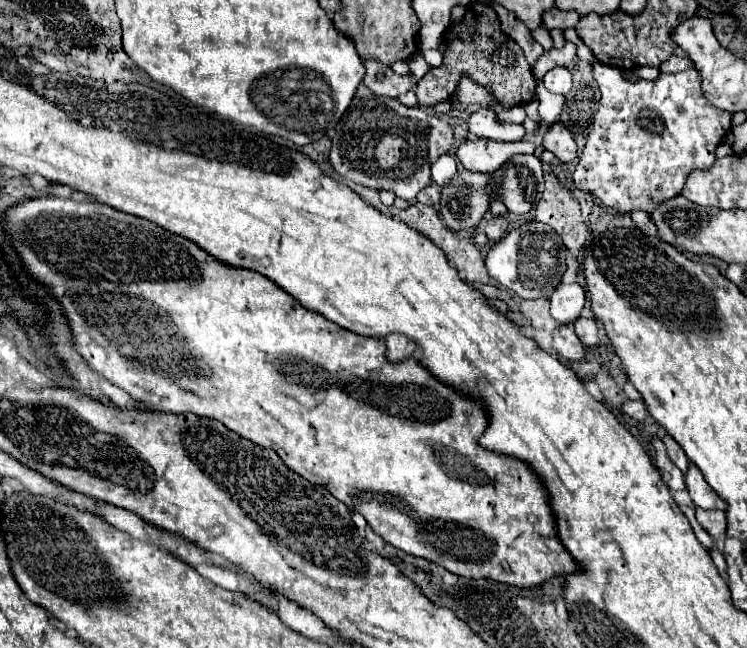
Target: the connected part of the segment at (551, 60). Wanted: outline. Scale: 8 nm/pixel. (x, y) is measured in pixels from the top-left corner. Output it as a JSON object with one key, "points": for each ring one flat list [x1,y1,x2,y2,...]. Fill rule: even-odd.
{"points":[[565,42,563,48,551,48,551,50,547,50,539,58,539,62,535,64,535,78,541,80,555,66,567,66,575,58,575,54,577,54,577,50,575,50,575,44,571,44,571,42]]}

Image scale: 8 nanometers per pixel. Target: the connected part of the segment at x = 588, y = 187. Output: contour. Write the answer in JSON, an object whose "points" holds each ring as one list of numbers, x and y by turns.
{"points":[[593,62,593,76,601,90,601,102,587,134,583,156,573,172,579,190,595,194,605,206,623,214,631,210,653,210,659,202,681,194,685,180,695,170,707,170,715,162,715,150,729,132,731,114,713,108,701,92,701,76,689,68,679,74,659,74,657,80,629,82,619,68]]}

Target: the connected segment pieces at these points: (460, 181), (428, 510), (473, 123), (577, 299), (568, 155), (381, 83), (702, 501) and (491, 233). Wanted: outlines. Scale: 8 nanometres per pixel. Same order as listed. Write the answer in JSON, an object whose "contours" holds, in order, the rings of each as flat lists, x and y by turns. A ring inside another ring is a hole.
{"contours":[[[461,168,459,174,441,188,439,204,439,214,449,230,471,230,487,212,487,174]],[[25,198,19,204,7,208,1,216,1,224,5,230,5,236,11,242,11,248,21,258,21,264,31,280,39,282,49,290,49,294,59,302,69,328,71,328,71,344,85,358,85,362,101,376,105,376,115,386,123,388,133,400,145,402,147,406,161,410,161,412,195,412,197,416,207,416,213,420,223,422,229,430,237,432,243,438,249,438,251,442,277,450,279,458,291,466,299,476,307,478,309,482,325,486,337,500,345,502,351,512,359,512,367,524,391,546,413,554,421,558,429,558,431,562,443,566,445,570,465,576,465,578,489,578,495,582,519,586,519,588,531,588,541,586,543,582,565,576,577,570,577,564,573,562,571,554,565,550,565,546,557,540,555,530,555,516,549,508,549,498,545,486,539,482,539,478,531,472,527,464,521,460,487,452,477,444,479,434,483,434,487,426,487,414,481,408,479,402,473,402,467,396,459,396,455,390,433,378,417,360,409,358,399,364,391,364,385,358,385,342,375,338,365,338,359,334,353,334,345,328,339,328,337,324,325,320,323,316,305,310,297,304,295,298,291,298,285,290,275,286,271,280,263,278,261,274,255,274,253,270,243,268,231,268,203,250,199,250,197,244,189,242,187,238,175,236,159,226,155,226,149,220,123,214,119,210,113,210,105,204,97,202,77,202,73,198]],[[477,110,469,120,469,132,479,138,499,140,499,142,519,142,525,136,523,124,503,122,493,110]],[[561,282,551,294,551,316,567,326,573,326,581,318,581,310,585,306,585,290,573,282]],[[555,122,555,126,547,130,543,138,543,146,545,150,551,150,561,162,571,162,577,158,577,144,571,132,561,122]],[[365,62,365,78,363,84,373,90,379,96,397,98,411,90,415,78,411,76,399,76,389,66,379,66,379,62]],[[689,464,685,484,689,490,689,496,697,508,717,508,717,510,727,510,727,502,721,500,715,490,705,482,701,470,695,464]],[[495,216,495,218,487,220,483,230,485,230,487,238,489,238,489,244,499,242,505,236,505,232,507,232,507,220,505,220,505,216]]]}

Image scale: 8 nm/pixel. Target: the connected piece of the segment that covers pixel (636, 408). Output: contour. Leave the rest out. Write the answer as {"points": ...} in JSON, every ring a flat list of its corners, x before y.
{"points":[[627,400,627,402,621,406,621,412,627,414,627,416,631,416,635,422,645,422,645,418,647,418,647,408,645,408,645,404,643,404,641,400,639,400,639,402]]}

